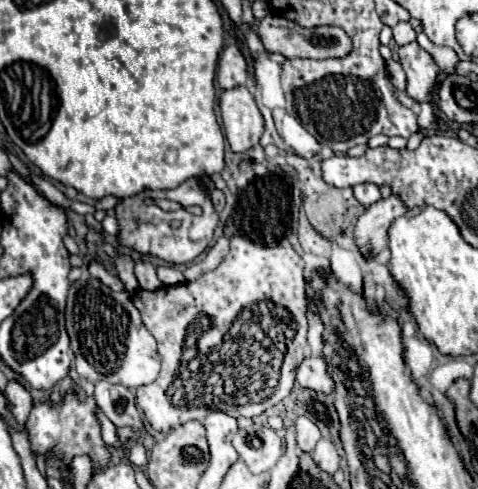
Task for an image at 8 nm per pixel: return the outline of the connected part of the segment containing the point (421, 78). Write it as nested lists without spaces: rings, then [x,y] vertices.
[[[413,42],[399,46],[399,58],[407,74],[407,94],[417,102],[429,100],[429,92],[439,70],[431,54],[425,52],[417,42]]]

